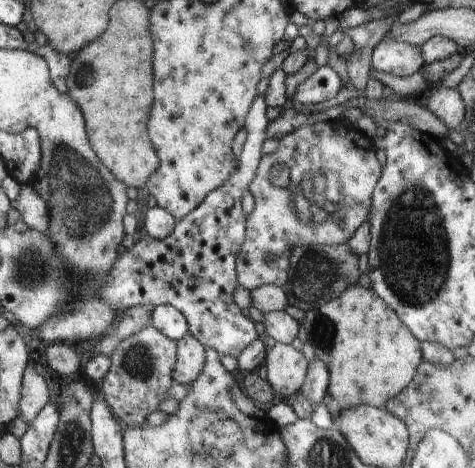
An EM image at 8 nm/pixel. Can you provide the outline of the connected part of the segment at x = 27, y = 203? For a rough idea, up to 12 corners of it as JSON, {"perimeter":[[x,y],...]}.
{"perimeter":[[20,185],[17,209],[28,228],[48,234],[49,208]]}

